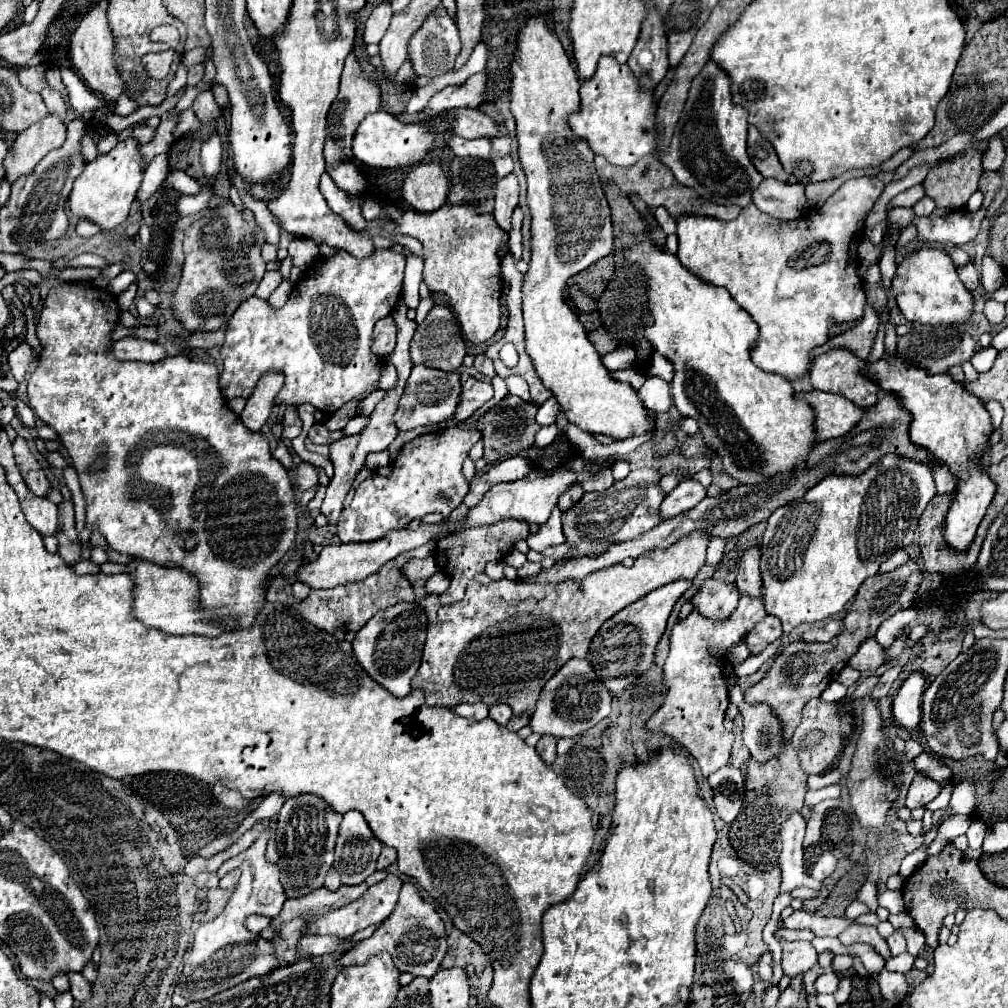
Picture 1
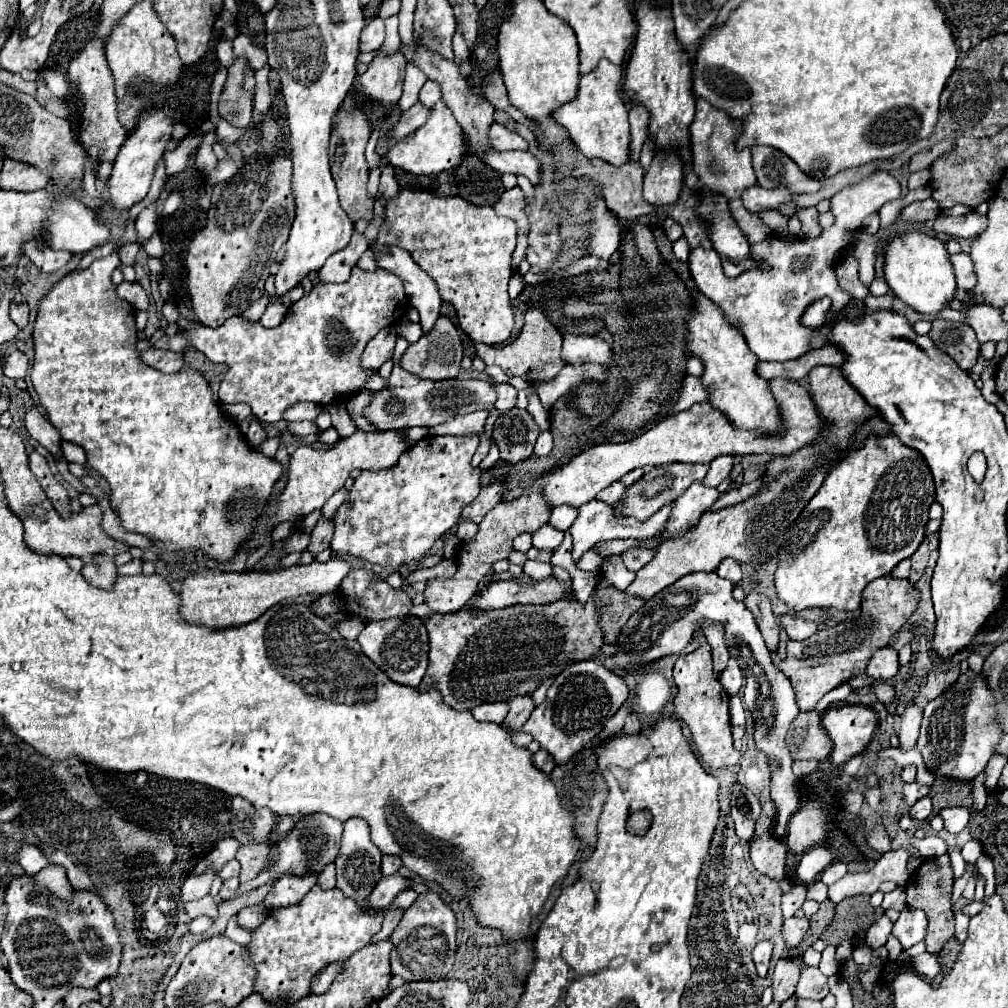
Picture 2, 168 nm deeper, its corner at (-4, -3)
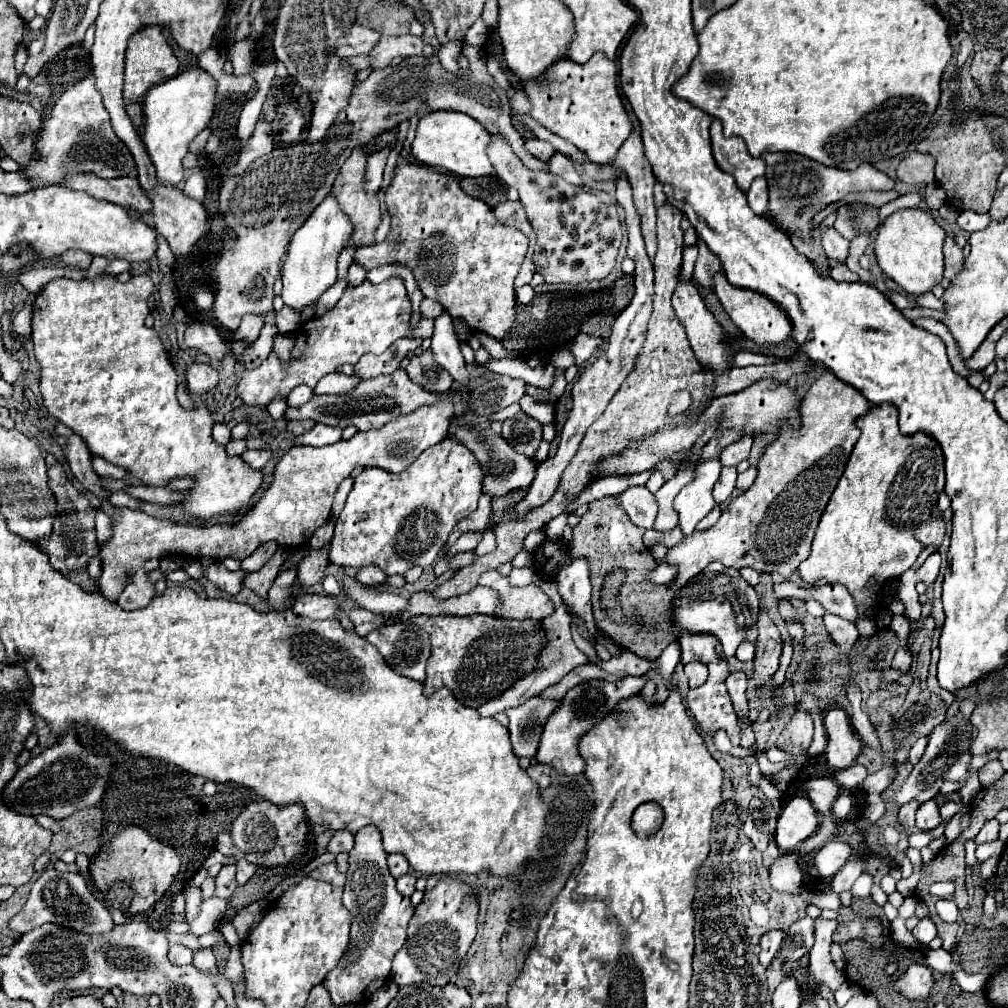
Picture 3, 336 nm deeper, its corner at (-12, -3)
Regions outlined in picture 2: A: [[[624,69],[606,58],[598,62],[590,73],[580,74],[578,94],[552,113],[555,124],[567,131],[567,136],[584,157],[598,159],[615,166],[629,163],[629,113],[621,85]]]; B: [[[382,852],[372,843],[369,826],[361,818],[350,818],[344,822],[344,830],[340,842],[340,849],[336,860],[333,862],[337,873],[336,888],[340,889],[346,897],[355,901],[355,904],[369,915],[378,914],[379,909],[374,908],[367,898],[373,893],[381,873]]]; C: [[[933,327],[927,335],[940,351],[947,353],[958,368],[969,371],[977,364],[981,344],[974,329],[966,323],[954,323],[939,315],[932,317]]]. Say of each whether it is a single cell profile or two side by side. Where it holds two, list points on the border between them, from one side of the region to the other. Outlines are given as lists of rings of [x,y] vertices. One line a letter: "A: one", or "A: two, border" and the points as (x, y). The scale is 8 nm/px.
A: one
B: one
C: one

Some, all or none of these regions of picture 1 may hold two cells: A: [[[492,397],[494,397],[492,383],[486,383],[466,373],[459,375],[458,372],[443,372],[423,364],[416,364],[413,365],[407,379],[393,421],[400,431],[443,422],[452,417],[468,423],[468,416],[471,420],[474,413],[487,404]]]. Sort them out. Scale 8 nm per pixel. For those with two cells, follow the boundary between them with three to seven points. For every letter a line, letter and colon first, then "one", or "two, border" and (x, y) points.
A: two, border (460, 375), (460, 394), (455, 408), (455, 416)

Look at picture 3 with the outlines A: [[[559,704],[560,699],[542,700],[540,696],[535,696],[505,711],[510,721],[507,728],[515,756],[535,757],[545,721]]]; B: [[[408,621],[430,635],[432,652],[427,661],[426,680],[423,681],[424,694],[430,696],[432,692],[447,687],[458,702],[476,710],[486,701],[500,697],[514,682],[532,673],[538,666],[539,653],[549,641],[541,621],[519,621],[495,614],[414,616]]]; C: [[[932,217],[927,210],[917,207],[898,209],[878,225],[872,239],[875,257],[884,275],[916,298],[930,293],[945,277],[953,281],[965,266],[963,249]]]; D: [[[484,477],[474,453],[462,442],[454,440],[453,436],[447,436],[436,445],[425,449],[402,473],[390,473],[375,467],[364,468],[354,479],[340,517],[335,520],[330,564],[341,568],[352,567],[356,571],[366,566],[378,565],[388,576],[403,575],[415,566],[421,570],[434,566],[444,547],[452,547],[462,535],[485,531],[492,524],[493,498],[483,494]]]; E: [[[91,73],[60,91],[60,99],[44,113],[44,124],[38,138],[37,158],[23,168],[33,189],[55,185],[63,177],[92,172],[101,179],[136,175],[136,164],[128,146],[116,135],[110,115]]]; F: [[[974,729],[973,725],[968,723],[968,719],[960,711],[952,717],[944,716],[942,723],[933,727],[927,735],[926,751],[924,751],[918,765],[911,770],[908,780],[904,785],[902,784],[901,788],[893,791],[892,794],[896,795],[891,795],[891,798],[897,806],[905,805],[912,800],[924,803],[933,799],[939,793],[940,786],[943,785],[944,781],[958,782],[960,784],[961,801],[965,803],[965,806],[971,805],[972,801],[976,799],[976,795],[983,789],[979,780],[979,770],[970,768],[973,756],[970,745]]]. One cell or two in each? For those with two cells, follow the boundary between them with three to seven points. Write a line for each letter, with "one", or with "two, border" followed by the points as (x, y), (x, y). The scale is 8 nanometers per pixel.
A: one
B: one
C: two, border (947, 235), (942, 245), (943, 274), (945, 276)
D: two, border (482, 493), (473, 511), (451, 529), (447, 536), (446, 546)
E: one
F: one

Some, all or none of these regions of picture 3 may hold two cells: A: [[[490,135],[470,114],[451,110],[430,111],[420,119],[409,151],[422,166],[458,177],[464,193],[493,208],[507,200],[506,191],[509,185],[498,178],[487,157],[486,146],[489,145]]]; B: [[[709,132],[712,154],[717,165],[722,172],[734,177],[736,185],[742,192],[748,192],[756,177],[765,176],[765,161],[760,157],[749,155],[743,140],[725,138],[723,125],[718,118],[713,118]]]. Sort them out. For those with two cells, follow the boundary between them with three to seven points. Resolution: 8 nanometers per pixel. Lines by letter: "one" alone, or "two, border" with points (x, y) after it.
A: two, border (494, 174), (464, 176), (459, 179)
B: one

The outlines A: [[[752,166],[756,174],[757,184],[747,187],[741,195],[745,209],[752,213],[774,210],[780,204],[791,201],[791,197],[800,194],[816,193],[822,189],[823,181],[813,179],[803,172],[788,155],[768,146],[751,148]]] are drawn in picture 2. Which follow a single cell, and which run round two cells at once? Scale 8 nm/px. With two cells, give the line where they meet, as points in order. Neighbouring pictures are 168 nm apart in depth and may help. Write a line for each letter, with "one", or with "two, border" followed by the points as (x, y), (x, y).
A: two, border (756, 184), (760, 184), (764, 188), (782, 186), (793, 195)

